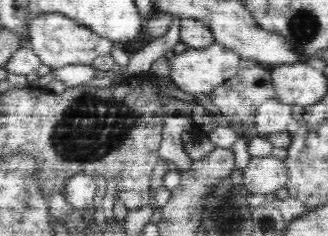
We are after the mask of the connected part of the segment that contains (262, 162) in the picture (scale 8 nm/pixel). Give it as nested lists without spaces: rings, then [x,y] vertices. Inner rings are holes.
[[[274,156],[251,158],[242,173],[243,185],[251,195],[275,193],[289,180],[285,162]]]

